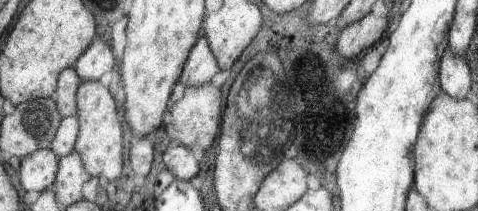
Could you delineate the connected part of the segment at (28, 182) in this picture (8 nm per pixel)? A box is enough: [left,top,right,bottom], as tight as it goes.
[19,149,61,195]

